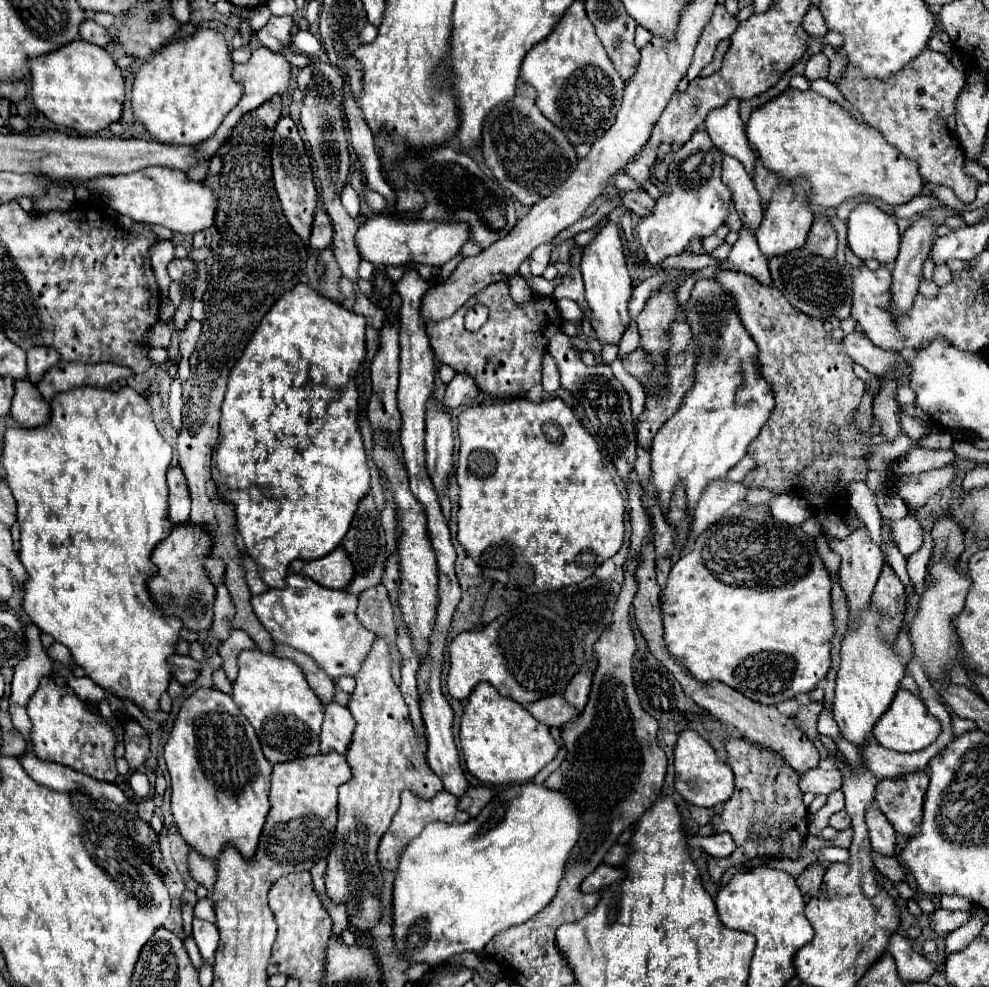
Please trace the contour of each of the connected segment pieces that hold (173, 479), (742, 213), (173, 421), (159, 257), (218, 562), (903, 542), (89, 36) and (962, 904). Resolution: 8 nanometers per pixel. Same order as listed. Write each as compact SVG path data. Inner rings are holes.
M179 466L169 468L167 484L169 484L169 518L173 524L181 524L185 522L185 518L189 518L191 498L189 498L187 478Z
M723 154L723 182L733 192L735 210L737 210L743 226L755 234L763 220L763 214L765 214L763 206L761 206L761 198L753 186L753 180L745 172L743 164L737 158L727 156L727 154Z
M181 380L171 382L171 396L169 396L169 424L175 432L181 430Z
M159 240L153 248L151 248L151 266L155 272L155 278L159 282L159 288L163 294L169 294L169 284L171 278L167 274L167 264L175 258L175 246L169 240Z
M207 558L205 566L207 566L209 574L211 574L211 582L215 586L221 586L225 582L225 562L221 558Z
M905 516L901 520L887 520L891 532L895 532L893 540L899 544L899 552L903 556L913 554L923 544L923 528L915 516Z
M93 20L83 22L83 26L81 26L81 38L91 42L91 44L95 44L95 46L101 46L101 48L107 48L109 44L115 42L115 38L111 38L111 32L105 30L103 26L99 26Z
M943 894L941 896L941 906L947 910L971 910L971 902L967 898L955 896L955 894Z

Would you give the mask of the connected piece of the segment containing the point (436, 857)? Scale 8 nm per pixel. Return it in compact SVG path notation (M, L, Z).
M521 782L521 784L509 784L505 786L475 818L471 818L465 824L445 824L445 822L431 822L425 826L425 830L403 850L401 854L401 862L399 862L399 870L397 870L397 878L395 878L395 888L393 888L393 916L395 916L395 946L397 950L405 956L411 958L415 962L425 962L429 966L433 964L441 964L447 958L461 954L461 952L477 952L483 954L485 944L499 932L499 930L507 930L511 926L523 924L527 922L531 916L535 916L537 912L541 912L557 894L557 886L563 878L565 866L567 866L567 858L573 850L573 846L577 844L577 838L583 830L581 824L581 816L579 816L579 808L573 802L573 798L569 794L563 794L561 790L553 790L547 788L545 784L533 784L533 782Z

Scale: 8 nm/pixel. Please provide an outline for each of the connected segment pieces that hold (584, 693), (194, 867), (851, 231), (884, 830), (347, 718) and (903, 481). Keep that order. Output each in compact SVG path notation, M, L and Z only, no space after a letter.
M591 660L589 666L581 672L575 674L575 678L571 680L571 684L567 686L565 690L565 698L567 702L571 702L579 712L585 708L587 704L587 696L589 696L589 690L591 690L591 680L593 680L593 670L595 670L597 662Z
M191 850L191 854L189 854L189 870L191 870L191 876L201 886L205 886L209 892L213 890L215 880L217 880L217 866L211 860L207 860L201 854Z
M859 204L851 212L849 222L847 222L847 242L849 242L849 248L853 250L853 254L857 258L861 258L863 262L875 258L881 264L893 264L899 254L901 234L899 234L899 228L897 228L893 216L885 214L875 204Z
M869 808L867 810L867 826L871 834L871 846L883 856L895 856L897 852L897 838L893 826L887 822L881 810Z
M337 702L327 704L323 732L321 732L321 752L347 754L349 744L353 740L353 730L355 730L355 720L351 712Z
M947 464L943 468L921 472L915 476L899 476L893 490L907 502L909 508L919 510L935 492L947 488L953 480L955 480L955 468L953 464Z

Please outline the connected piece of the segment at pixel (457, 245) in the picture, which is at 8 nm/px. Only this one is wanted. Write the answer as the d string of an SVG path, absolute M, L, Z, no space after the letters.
M371 216L359 226L355 238L361 258L373 266L397 266L397 262L421 262L427 266L443 266L451 260L469 240L471 226L467 222L421 222L421 220L395 220L391 216Z

